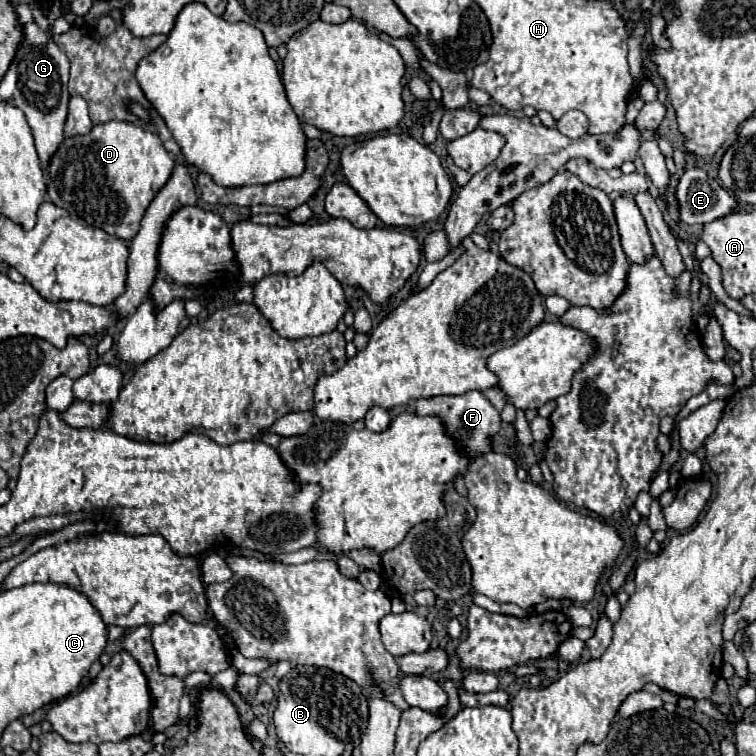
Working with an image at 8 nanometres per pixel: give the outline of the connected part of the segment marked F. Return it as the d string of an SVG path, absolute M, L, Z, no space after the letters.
M470 390L470 392L462 394L462 396L430 396L430 398L420 398L420 400L416 400L416 412L420 416L428 416L428 414L440 416L444 420L450 436L454 440L458 440L462 444L462 448L472 458L492 450L492 438L500 430L498 422L502 422L500 420L500 412L478 390Z

